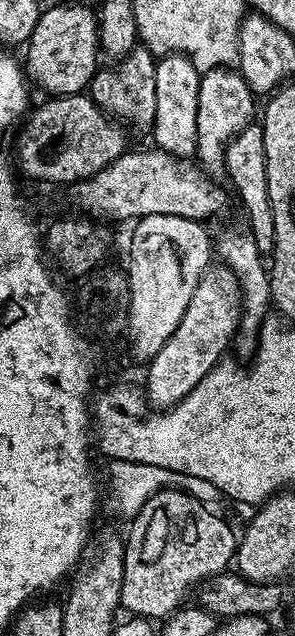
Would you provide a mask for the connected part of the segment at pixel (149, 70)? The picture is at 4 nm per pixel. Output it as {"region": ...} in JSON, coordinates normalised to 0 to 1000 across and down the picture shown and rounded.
{"region":[[[458,71],[424,88],[397,93],[373,105],[336,108],[305,127],[298,146],[342,173],[390,189],[410,189],[431,200],[458,198],[468,204],[505,206],[529,182],[529,91],[485,71]]]}

